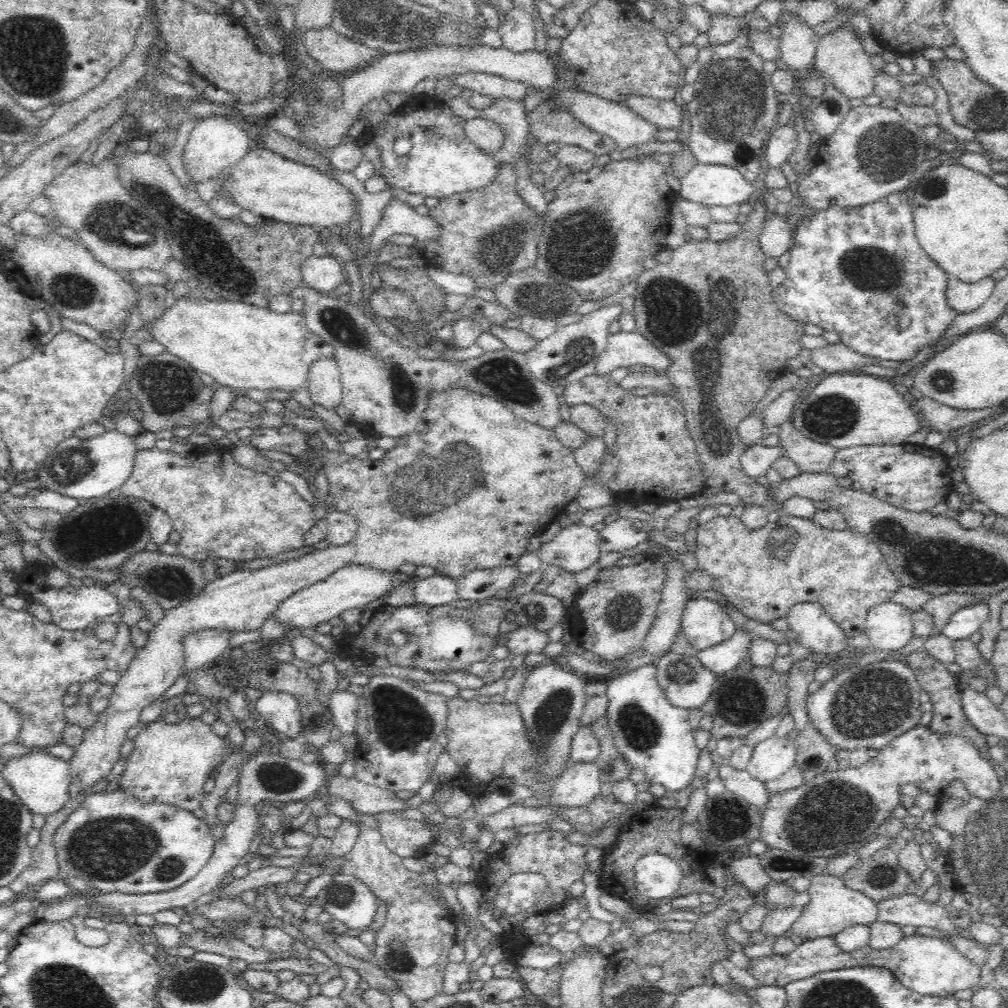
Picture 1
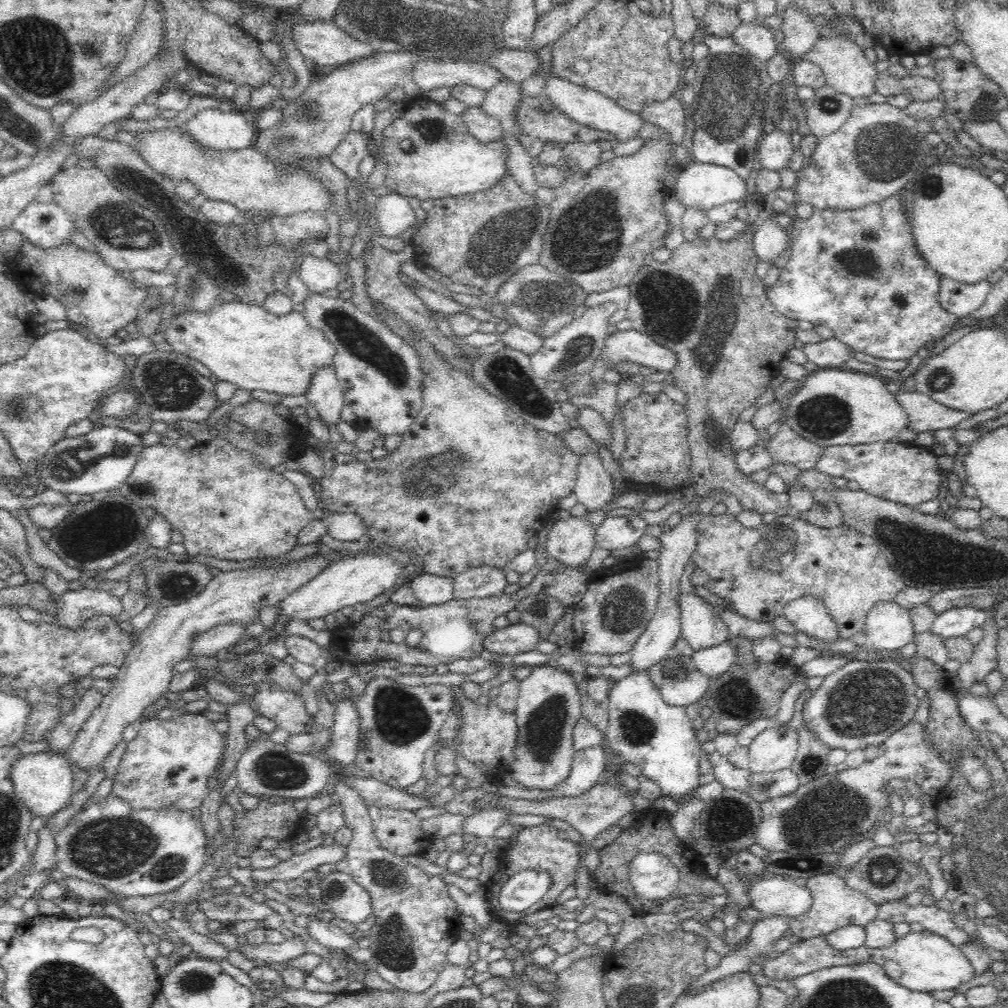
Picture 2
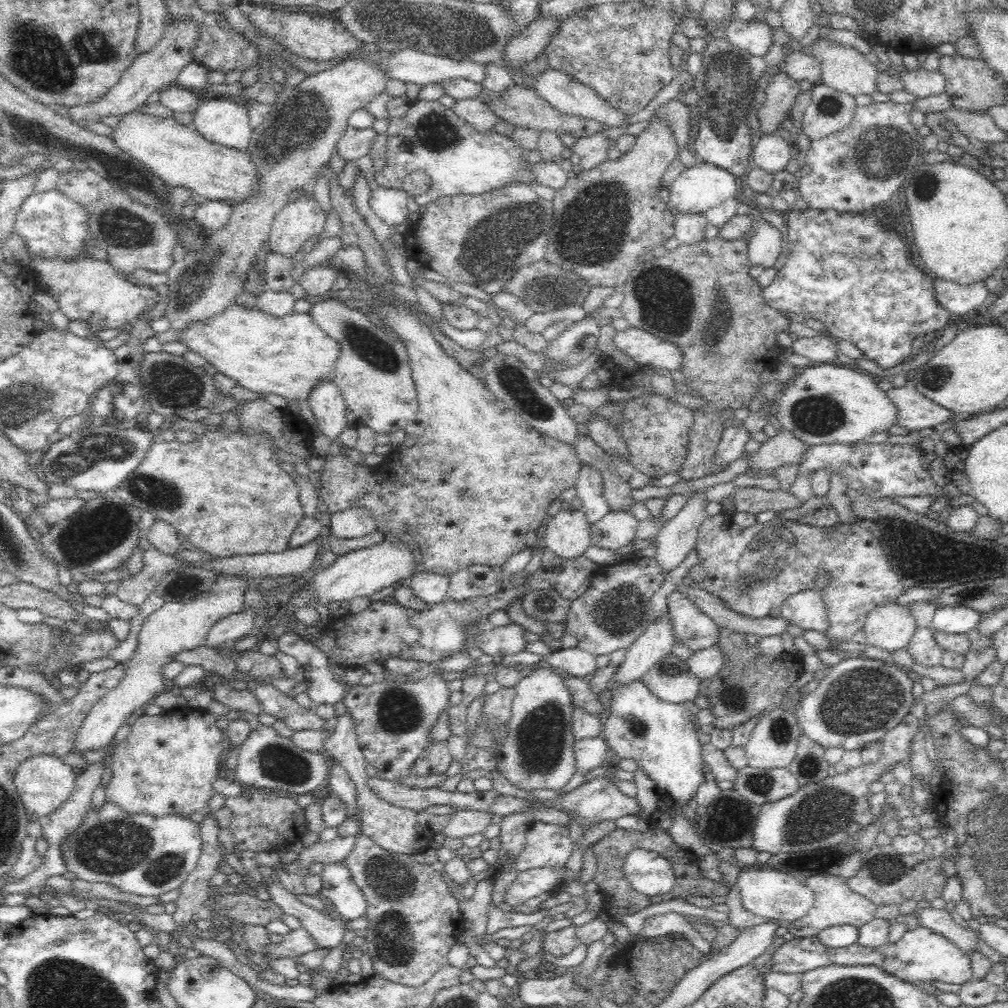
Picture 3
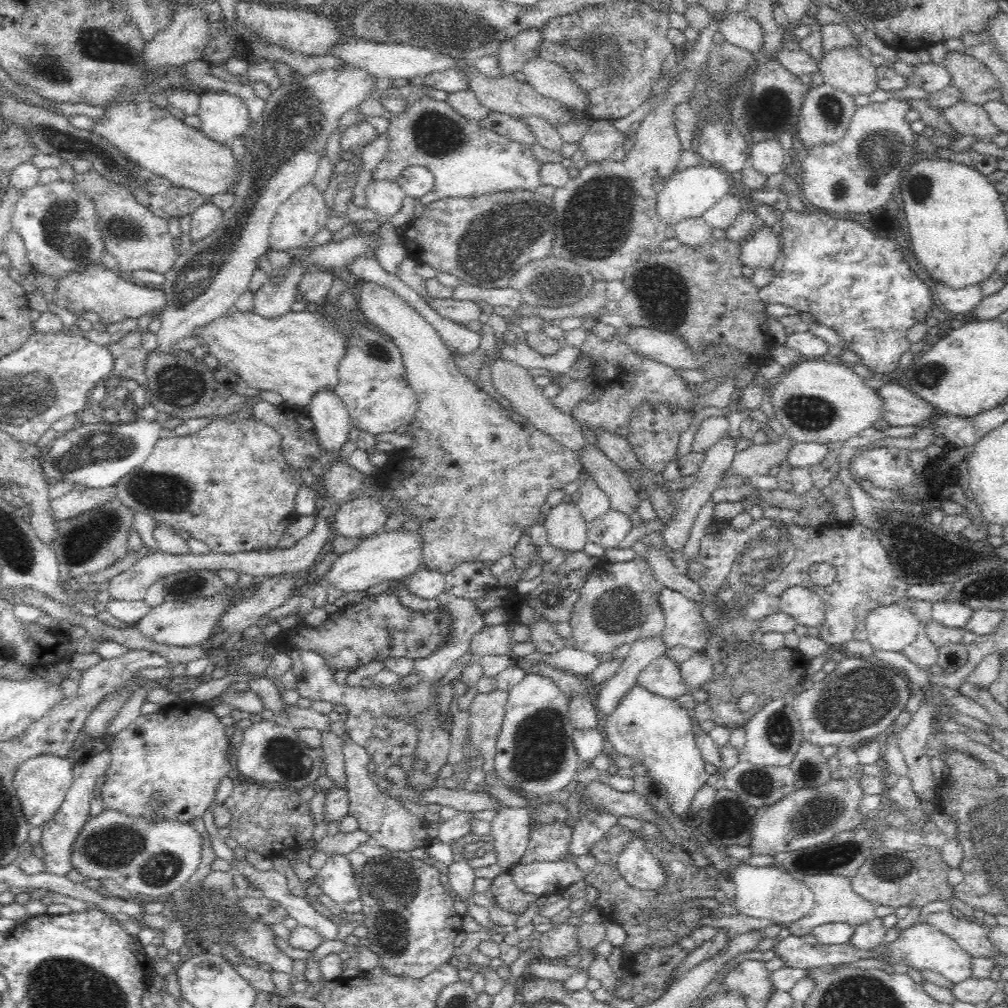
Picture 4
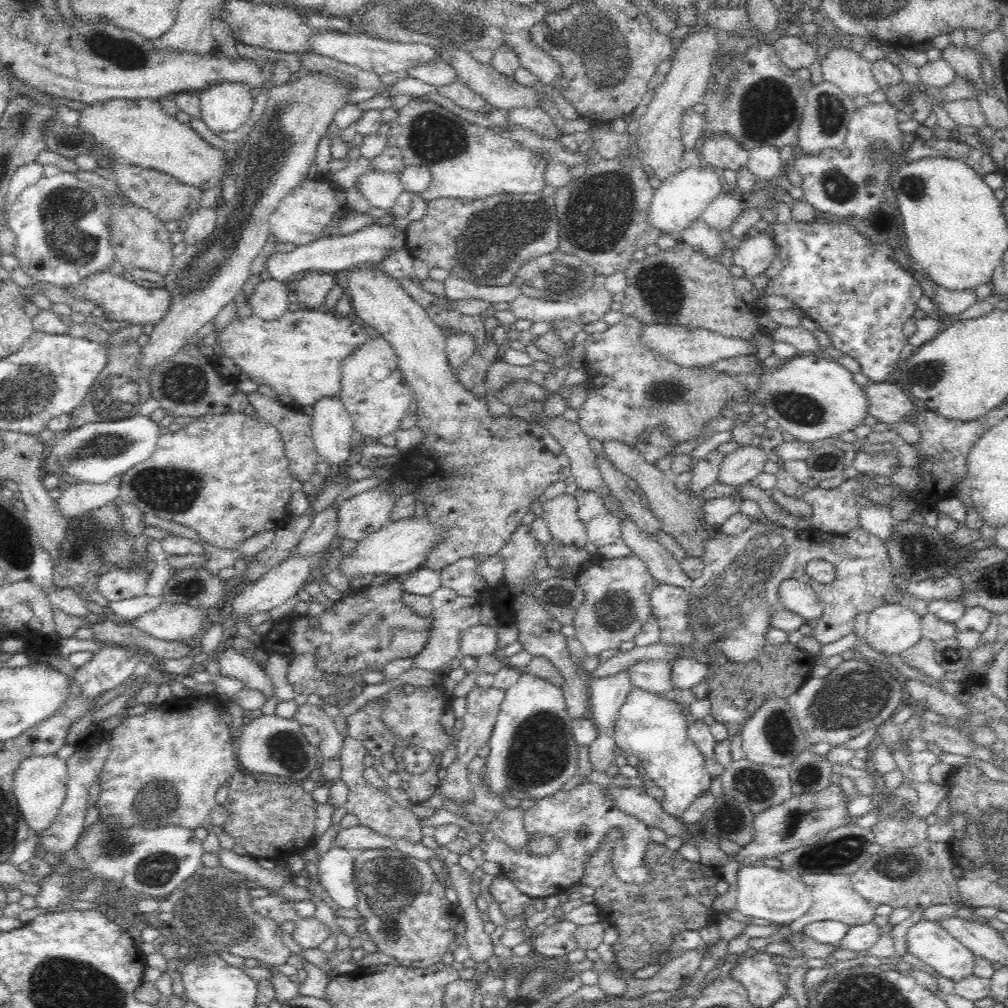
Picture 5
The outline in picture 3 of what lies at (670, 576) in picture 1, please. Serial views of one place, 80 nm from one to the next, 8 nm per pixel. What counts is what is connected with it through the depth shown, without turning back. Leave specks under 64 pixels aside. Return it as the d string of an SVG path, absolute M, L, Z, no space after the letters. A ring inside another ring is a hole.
M703 490L692 495L677 515L666 521L657 532L654 543L662 575L676 570L690 552L695 550L697 532L708 514ZM669 612L651 618L642 634L627 648L624 663L619 666L610 689L616 691L627 682L642 679L658 662L672 653L676 643L673 622Z

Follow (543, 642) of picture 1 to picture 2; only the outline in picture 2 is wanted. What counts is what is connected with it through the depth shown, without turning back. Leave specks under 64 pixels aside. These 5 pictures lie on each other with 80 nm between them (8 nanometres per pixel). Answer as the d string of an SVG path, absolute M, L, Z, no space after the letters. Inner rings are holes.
M516 623L490 633L484 640L484 648L488 652L498 652L505 659L514 658L521 652L537 650L539 632L530 625Z

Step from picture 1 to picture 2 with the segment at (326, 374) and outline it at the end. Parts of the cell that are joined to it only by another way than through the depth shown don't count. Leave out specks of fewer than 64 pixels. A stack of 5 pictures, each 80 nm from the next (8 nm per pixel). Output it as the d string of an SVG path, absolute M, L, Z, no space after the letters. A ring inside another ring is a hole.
M322 364L316 368L305 396L309 404L314 405L314 408L328 424L336 426L341 411L345 410L345 402L343 389L333 364Z

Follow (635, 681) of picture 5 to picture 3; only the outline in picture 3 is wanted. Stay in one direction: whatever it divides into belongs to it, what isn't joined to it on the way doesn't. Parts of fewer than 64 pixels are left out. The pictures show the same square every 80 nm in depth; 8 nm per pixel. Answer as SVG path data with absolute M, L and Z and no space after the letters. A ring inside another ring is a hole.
M672 653L658 662L642 681L656 697L668 704L694 702L702 690L702 681L690 672L687 660L681 660Z

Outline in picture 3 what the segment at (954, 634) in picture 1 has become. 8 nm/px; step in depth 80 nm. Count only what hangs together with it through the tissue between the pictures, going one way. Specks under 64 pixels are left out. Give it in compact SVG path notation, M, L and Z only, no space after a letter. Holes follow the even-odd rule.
M965 606L944 607L935 610L931 628L946 634L968 634L977 628L981 613Z

